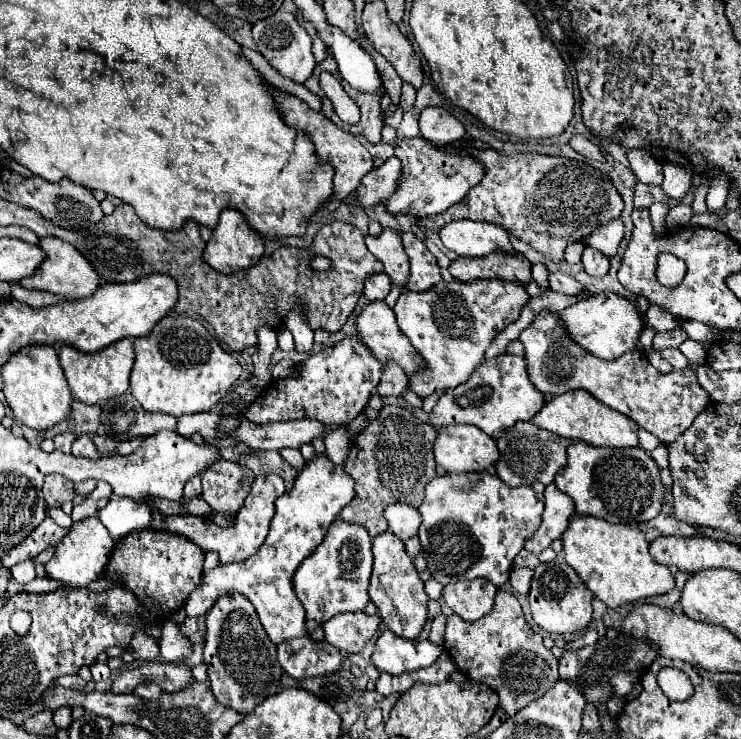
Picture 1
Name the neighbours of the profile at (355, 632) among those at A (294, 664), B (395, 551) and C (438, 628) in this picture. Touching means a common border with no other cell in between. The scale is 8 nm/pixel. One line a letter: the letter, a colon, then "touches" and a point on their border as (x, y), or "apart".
A: touches (334, 646)
B: touches (380, 619)
C: apart

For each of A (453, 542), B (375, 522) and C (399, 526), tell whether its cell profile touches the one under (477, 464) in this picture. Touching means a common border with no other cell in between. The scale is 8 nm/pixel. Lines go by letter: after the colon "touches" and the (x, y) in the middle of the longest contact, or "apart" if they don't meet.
A: touches (469, 471)
B: touches (432, 447)
C: apart

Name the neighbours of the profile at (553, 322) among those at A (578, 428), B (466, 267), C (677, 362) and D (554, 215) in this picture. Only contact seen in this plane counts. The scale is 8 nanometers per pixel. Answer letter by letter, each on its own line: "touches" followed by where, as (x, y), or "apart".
A: touches (602, 403)
B: apart
C: touches (682, 370)
D: apart

